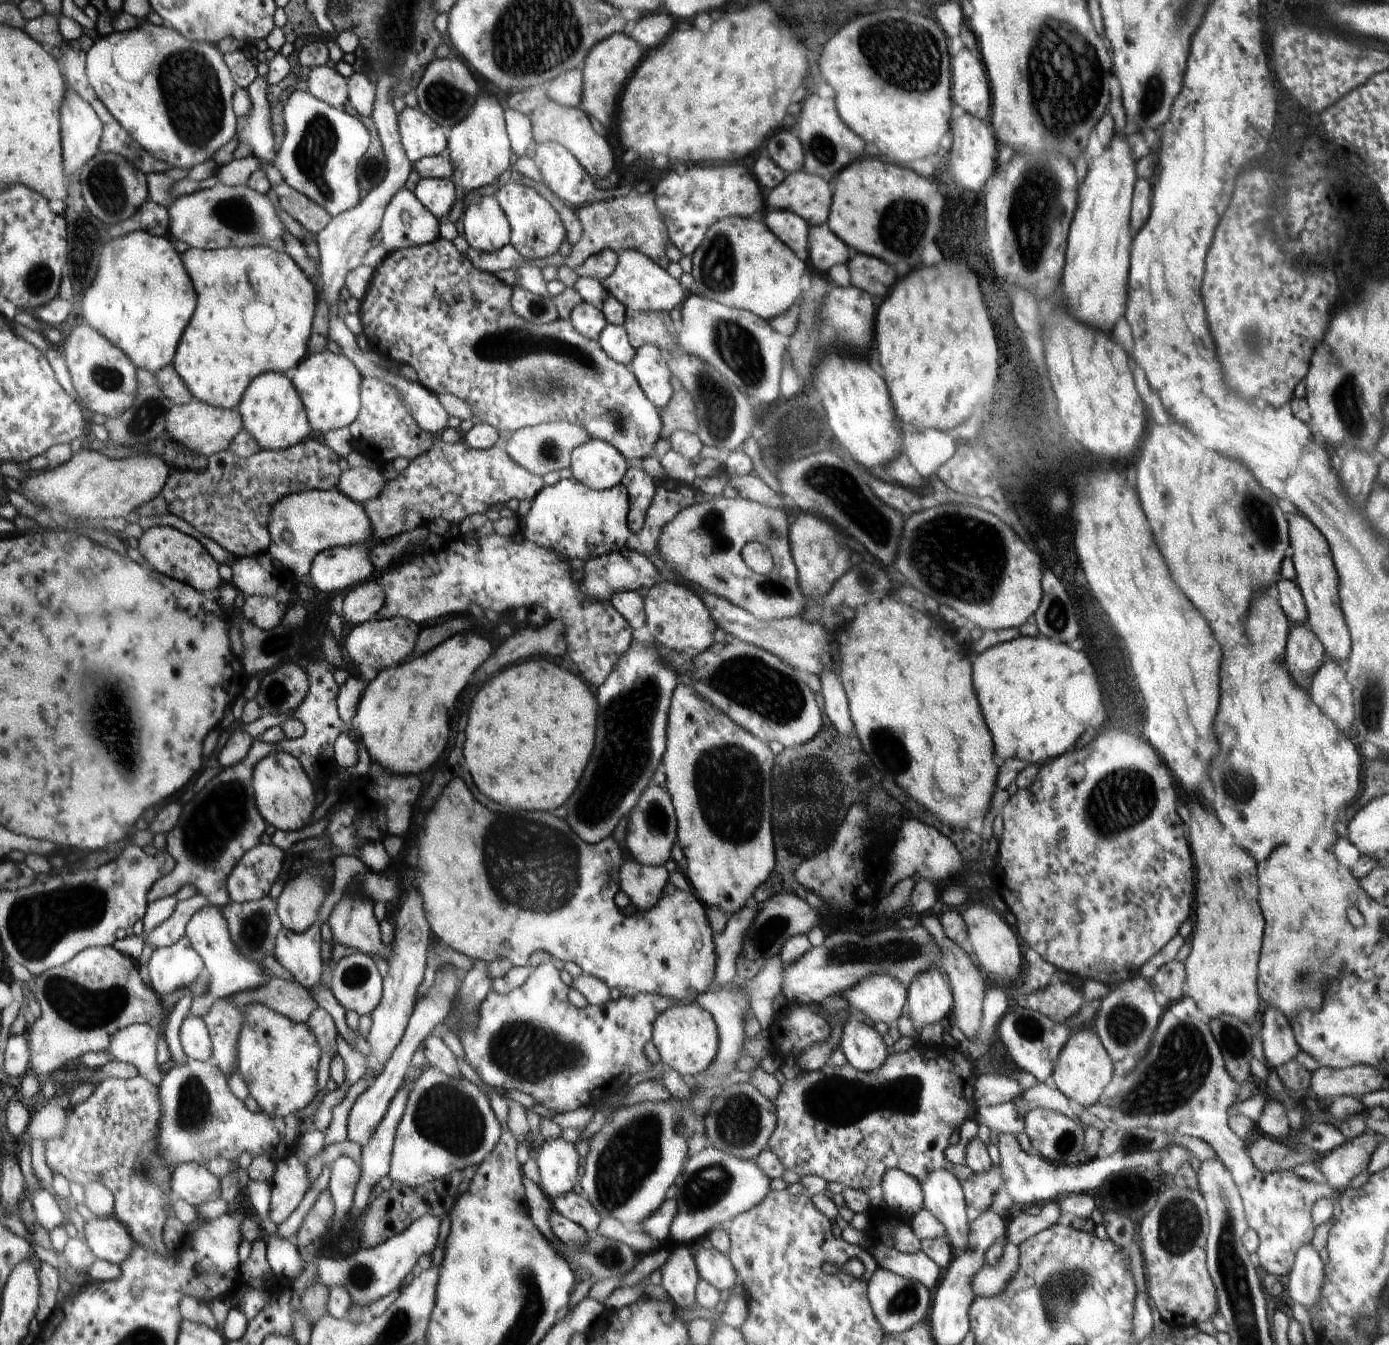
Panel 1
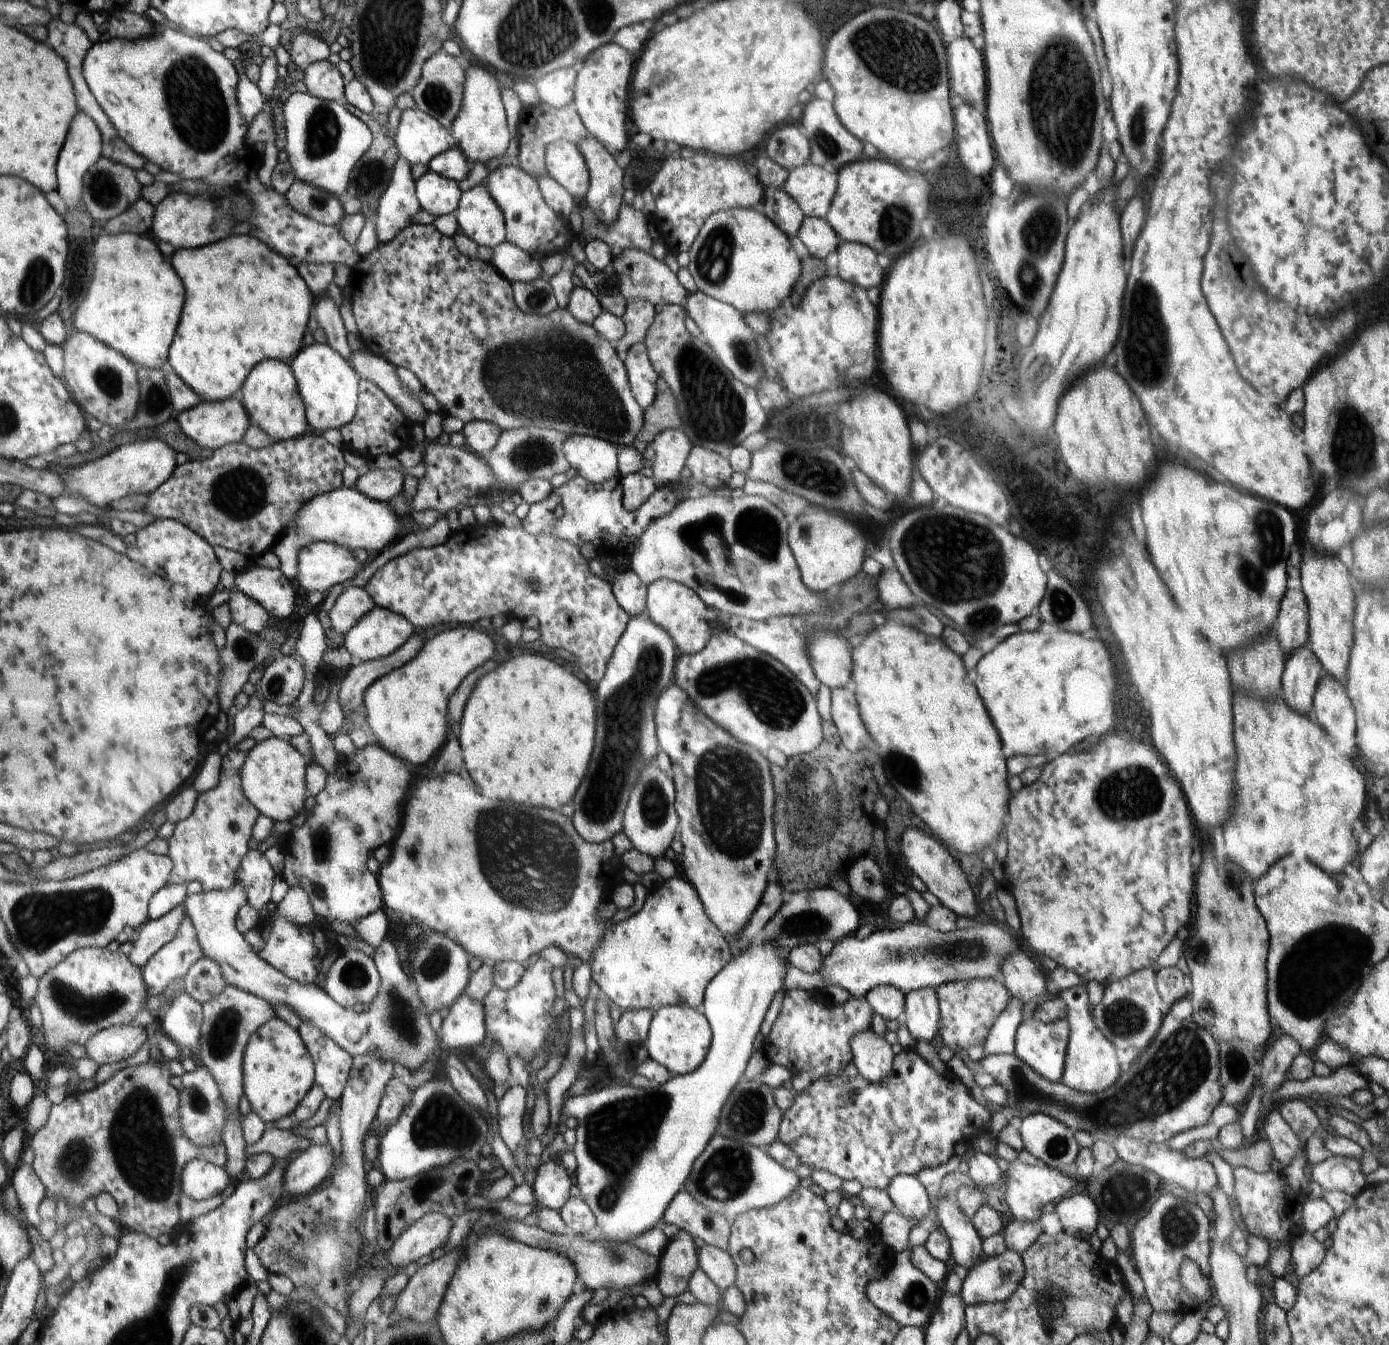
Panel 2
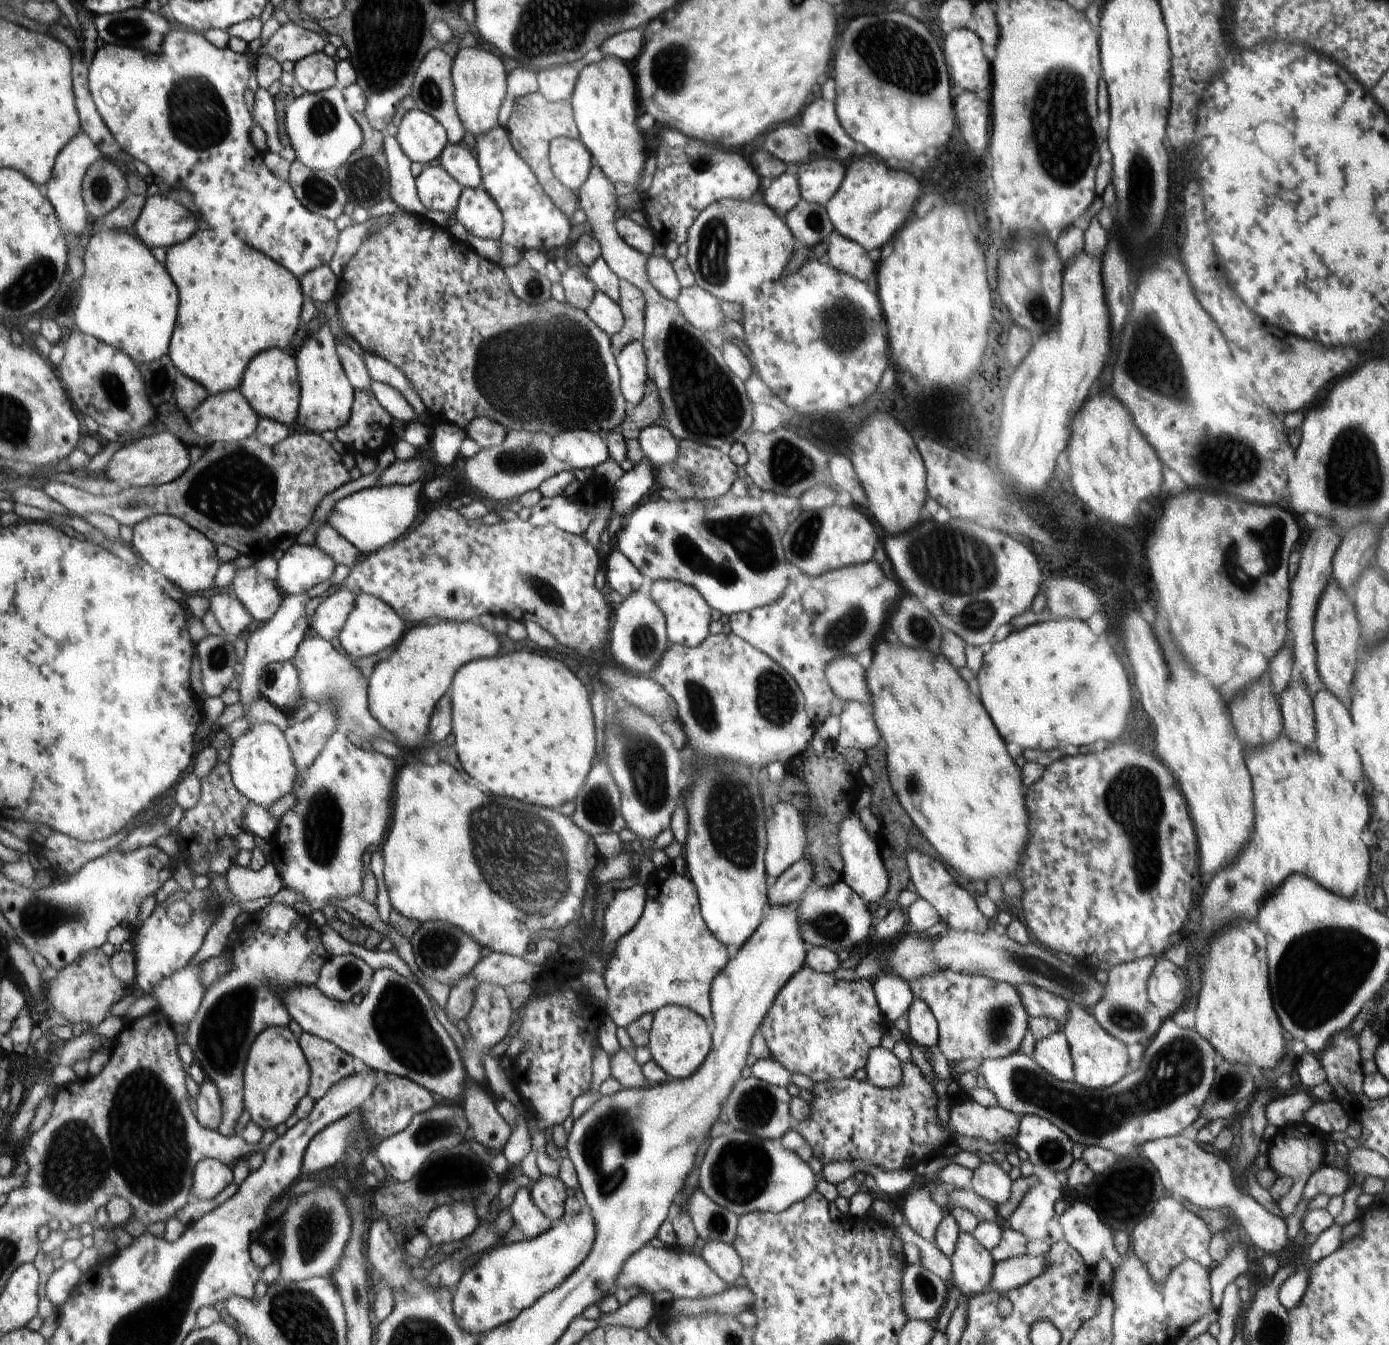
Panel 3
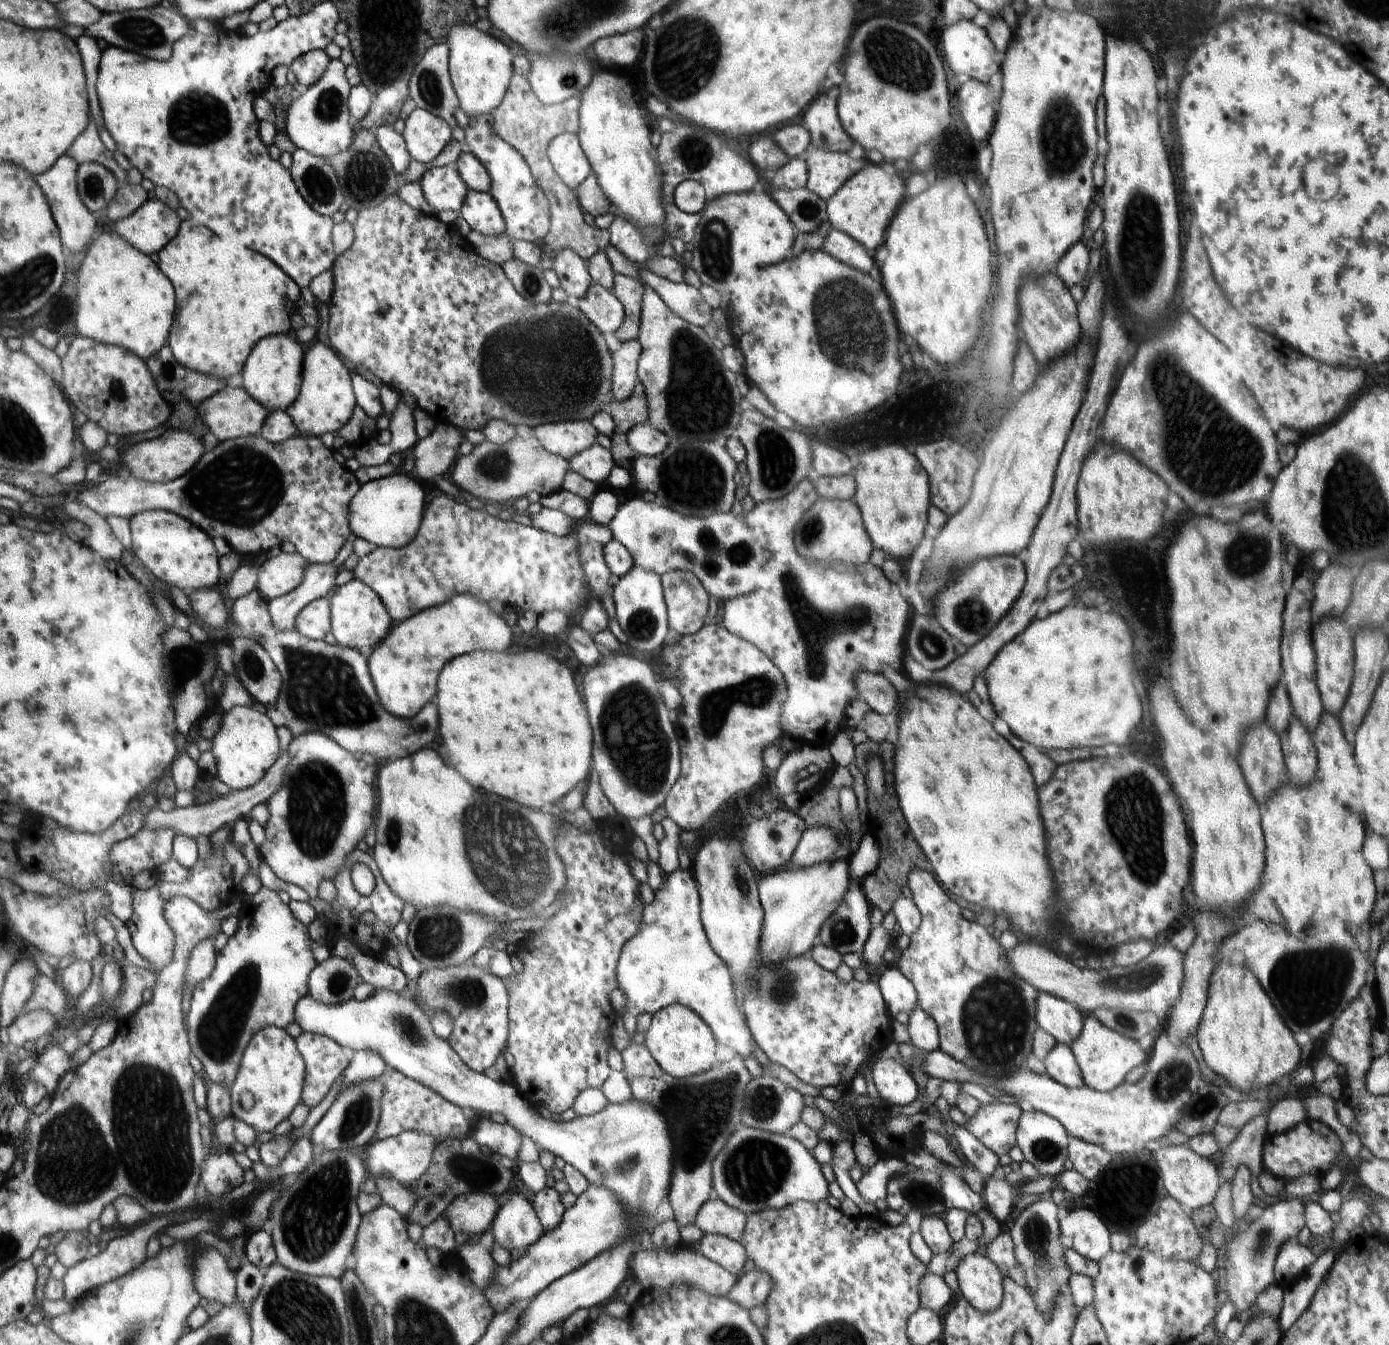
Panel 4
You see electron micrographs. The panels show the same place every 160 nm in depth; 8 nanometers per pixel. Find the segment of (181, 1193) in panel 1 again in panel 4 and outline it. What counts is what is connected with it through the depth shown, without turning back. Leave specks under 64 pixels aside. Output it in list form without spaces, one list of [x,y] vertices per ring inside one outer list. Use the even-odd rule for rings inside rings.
[[[234,1152],[207,1155],[203,1181],[206,1190],[214,1196],[223,1196],[240,1186],[250,1174],[238,1165]]]

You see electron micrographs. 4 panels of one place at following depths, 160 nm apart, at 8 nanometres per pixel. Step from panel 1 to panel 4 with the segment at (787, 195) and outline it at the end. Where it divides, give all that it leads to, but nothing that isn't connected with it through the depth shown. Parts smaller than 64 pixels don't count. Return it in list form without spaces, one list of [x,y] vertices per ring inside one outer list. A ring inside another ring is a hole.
[[[816,149],[806,158],[806,188],[825,201],[854,176],[867,161],[851,158],[847,153]]]

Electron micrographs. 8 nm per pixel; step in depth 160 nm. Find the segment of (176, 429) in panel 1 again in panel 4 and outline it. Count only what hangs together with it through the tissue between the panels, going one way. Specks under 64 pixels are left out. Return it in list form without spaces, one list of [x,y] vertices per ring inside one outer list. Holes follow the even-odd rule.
[[[224,385],[216,394],[197,405],[200,418],[209,431],[220,441],[258,435],[267,420],[268,410],[244,387],[231,388]]]

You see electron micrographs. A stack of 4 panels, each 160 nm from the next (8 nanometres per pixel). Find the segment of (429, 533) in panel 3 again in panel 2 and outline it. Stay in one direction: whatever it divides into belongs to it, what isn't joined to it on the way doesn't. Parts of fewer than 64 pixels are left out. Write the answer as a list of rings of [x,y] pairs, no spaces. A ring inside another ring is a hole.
[[[491,522],[485,526],[475,525],[469,528],[461,528],[458,532],[454,533],[444,544],[414,549],[406,553],[403,556],[399,556],[390,560],[387,564],[378,569],[364,588],[369,592],[375,601],[376,606],[385,609],[391,609],[392,612],[399,613],[400,616],[405,616],[412,624],[416,625],[416,628],[422,630],[430,628],[430,626],[436,626],[436,624],[474,624],[476,620],[480,618],[494,618],[498,614],[509,618],[518,618],[520,621],[530,618],[530,616],[536,616],[541,628],[541,640],[544,644],[552,646],[555,649],[562,649],[568,651],[572,656],[571,659],[580,664],[580,670],[584,672],[584,676],[592,682],[599,683],[604,674],[604,670],[607,670],[611,656],[614,654],[616,643],[620,640],[622,632],[626,628],[630,614],[624,612],[623,607],[620,604],[616,604],[612,590],[610,590],[610,583],[606,584],[602,578],[594,578],[594,574],[590,572],[588,568],[589,560],[582,556],[581,550],[573,545],[571,542],[559,539],[558,537],[549,535],[548,533],[540,533],[533,535],[525,529],[522,524],[521,528],[506,528],[498,522]]]

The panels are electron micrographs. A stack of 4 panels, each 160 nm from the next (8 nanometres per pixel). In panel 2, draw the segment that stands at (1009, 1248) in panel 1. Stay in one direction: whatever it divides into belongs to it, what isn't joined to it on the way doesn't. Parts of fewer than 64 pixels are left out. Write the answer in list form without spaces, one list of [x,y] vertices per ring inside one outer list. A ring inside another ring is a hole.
[[[1007,1248],[998,1256],[983,1258],[968,1270],[959,1295],[969,1305],[1004,1302],[1018,1288],[1024,1275],[1020,1255]]]

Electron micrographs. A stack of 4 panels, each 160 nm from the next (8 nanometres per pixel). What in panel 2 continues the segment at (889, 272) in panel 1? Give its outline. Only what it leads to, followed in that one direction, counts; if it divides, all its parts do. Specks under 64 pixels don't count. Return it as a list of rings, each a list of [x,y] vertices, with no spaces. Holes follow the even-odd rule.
[[[849,243],[839,244],[834,254],[834,264],[838,269],[838,276],[862,288],[880,286],[884,280],[884,272],[876,262],[876,251],[868,245]]]

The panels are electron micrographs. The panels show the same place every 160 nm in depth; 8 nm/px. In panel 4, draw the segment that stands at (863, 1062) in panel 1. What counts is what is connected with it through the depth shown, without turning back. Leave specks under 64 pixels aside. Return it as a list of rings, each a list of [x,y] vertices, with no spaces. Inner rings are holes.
[[[880,1058],[872,1074],[878,1094],[888,1106],[906,1106],[916,1100],[918,1086],[913,1076],[894,1059]]]

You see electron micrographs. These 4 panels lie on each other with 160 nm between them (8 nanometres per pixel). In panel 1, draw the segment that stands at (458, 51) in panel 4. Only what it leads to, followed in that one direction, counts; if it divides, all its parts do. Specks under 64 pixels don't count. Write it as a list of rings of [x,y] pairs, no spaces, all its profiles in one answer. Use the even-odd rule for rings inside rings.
[[[480,98],[473,107],[471,114],[462,122],[450,128],[448,133],[448,148],[451,151],[448,158],[454,172],[451,179],[454,181],[456,187],[456,201],[463,200],[468,194],[472,194],[472,197],[474,197],[476,190],[494,184],[498,180],[498,176],[510,166],[510,154],[512,154],[512,150],[510,150],[511,142],[508,142],[509,136],[506,136],[507,128],[504,128],[504,111],[501,104],[498,104],[494,98]]]

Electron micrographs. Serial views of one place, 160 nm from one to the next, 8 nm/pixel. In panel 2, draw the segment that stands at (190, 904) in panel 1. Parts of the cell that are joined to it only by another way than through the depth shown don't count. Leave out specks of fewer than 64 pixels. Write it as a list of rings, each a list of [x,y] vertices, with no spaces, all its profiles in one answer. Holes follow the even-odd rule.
[[[182,902],[164,916],[143,923],[138,932],[138,940],[133,942],[134,948],[129,954],[129,959],[143,967],[157,950],[176,936],[186,914],[185,904]]]

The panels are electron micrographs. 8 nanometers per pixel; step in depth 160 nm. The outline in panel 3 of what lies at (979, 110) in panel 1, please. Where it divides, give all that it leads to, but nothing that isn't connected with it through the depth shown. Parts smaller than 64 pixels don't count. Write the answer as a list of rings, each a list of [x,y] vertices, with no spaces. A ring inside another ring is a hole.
[[[972,29],[951,30],[948,36],[944,38],[944,52],[948,54],[948,68],[952,68],[952,82],[960,84],[962,88],[968,88],[968,91],[977,93],[980,96],[988,96],[990,84],[992,84],[992,74],[990,74],[990,64],[986,60],[987,55],[982,52],[983,44]]]

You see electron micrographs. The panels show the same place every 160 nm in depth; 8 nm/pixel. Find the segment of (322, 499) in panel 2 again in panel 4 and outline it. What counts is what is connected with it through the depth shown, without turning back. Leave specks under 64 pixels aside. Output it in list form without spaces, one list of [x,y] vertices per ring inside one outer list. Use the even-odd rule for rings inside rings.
[[[405,474],[371,480],[352,498],[348,507],[348,524],[352,534],[374,547],[402,548],[418,534],[418,522],[423,520],[424,492],[420,484]]]

